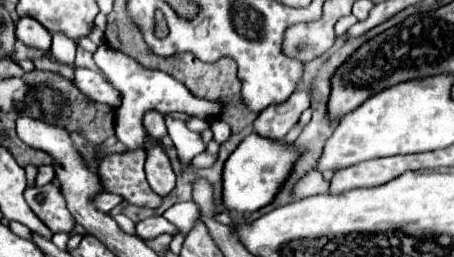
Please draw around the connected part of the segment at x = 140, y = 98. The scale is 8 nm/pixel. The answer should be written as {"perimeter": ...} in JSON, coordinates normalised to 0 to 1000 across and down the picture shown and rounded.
{"perimeter":[[[222,167],[218,191],[205,206],[205,237],[231,284],[231,300],[271,362],[271,401],[258,424],[253,479],[258,479],[258,541],[262,541],[262,556],[275,564],[275,588],[315,580],[315,549],[324,533],[315,455],[333,424],[366,424],[366,444],[377,436],[416,440],[416,447],[430,447],[443,463],[460,463],[460,455],[482,447],[482,416],[487,416],[482,401],[460,401],[460,393],[425,377],[385,300],[377,300],[359,276],[319,268],[302,237],[244,191],[231,167]]]}

